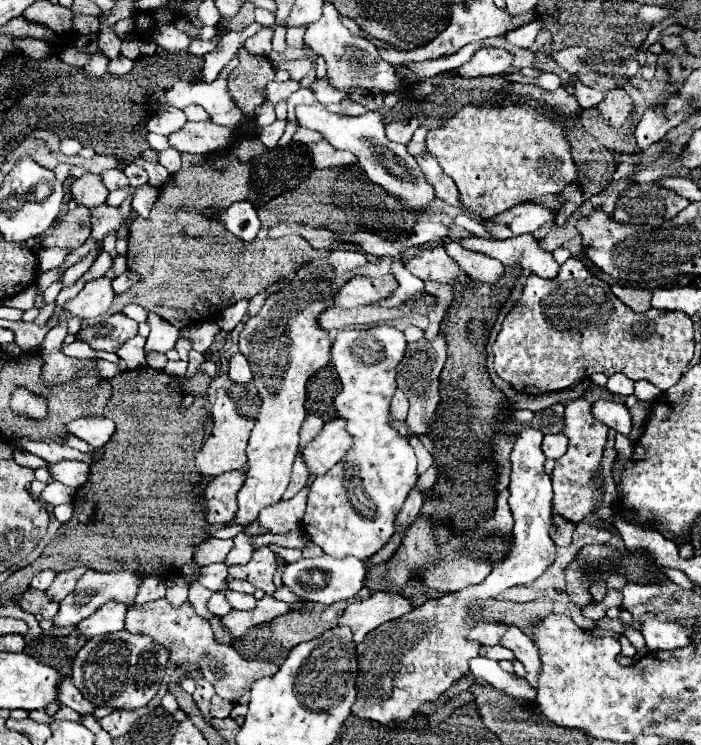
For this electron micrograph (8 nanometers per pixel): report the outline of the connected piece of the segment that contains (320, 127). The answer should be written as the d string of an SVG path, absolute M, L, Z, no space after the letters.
M388 93L386 99L384 99L382 109L368 111L368 113L358 115L358 117L344 117L344 115L330 113L320 103L316 103L316 105L298 105L296 107L296 117L298 117L298 125L322 133L322 137L334 149L352 151L358 159L358 165L366 171L370 181L378 183L382 189L388 189L388 193L392 193L394 197L400 197L400 201L404 201L408 207L426 207L432 201L436 201L436 195L432 193L432 185L428 185L424 181L422 169L418 167L414 157L408 153L406 145L392 143L384 135L384 123L382 123L384 113L388 113L390 107L394 107L396 103L398 103L398 97L394 93Z

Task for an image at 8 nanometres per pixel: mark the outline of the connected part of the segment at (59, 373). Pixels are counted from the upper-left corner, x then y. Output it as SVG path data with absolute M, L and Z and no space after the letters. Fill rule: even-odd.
M58 325L56 329L50 329L40 345L40 355L44 359L44 367L42 367L44 385L70 383L76 377L84 375L86 371L98 371L106 379L120 375L116 363L102 361L102 359L98 361L74 359L64 355L60 349L62 349L62 339L66 337L66 331L68 331L68 325Z

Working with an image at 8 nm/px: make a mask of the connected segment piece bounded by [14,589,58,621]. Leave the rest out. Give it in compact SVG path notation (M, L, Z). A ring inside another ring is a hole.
M26 589L20 597L14 599L18 603L20 609L24 609L26 613L32 613L32 615L42 615L44 619L52 621L58 613L58 603L52 603L46 599L46 593L40 593L40 591L30 591Z

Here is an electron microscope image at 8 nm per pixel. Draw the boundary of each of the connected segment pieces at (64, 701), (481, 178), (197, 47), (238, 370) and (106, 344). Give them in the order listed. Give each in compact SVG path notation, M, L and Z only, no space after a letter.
M62 677L60 679L60 687L58 687L58 701L60 705L66 705L78 713L94 713L94 705L90 701L84 701L84 697L80 697L80 691L74 687L70 677Z
M446 77L446 81L434 93L500 93L500 105L470 103L462 107L454 117L446 119L444 125L428 129L426 136L427 149L438 157L438 163L442 165L444 173L454 179L460 193L460 203L464 205L464 209L468 209L468 213L476 213L482 221L490 221L494 215L504 213L506 209L516 207L522 201L530 201L542 193L560 193L570 181L576 181L576 165L578 165L578 183L582 185L583 195L586 198L606 191L608 185L612 183L612 175L616 171L616 157L608 149L604 149L592 135L588 135L580 123L576 123L576 131L568 131L568 121L578 119L584 109L580 107L578 99L570 95L564 87L558 87L556 91L546 91L538 85L508 83L502 77L478 77L478 79Z
M220 29L220 33L218 33L214 39L210 39L210 41L200 41L200 39L194 39L194 41L190 43L188 51L190 51L192 55L206 55L206 53L216 51L216 49L218 49L218 43L220 43L220 37L222 37L222 33L226 33L226 29Z
M234 353L230 355L230 373L228 373L230 381L234 383L248 383L252 381L252 371L248 367L248 361L242 353Z
M114 313L110 317L106 317L106 327L98 329L96 335L96 327L84 329L82 335L86 333L84 343L88 343L92 349L100 349L100 351L116 351L124 341L132 339L138 333L138 323L124 317L122 313Z

